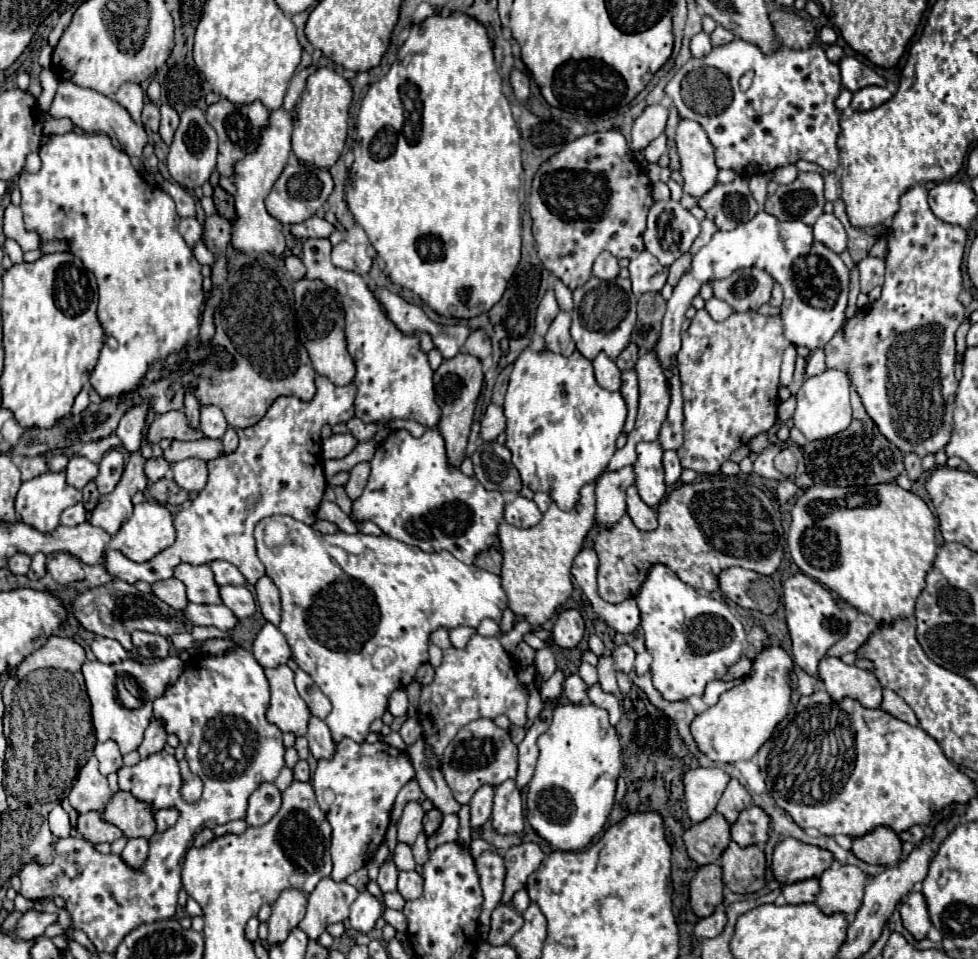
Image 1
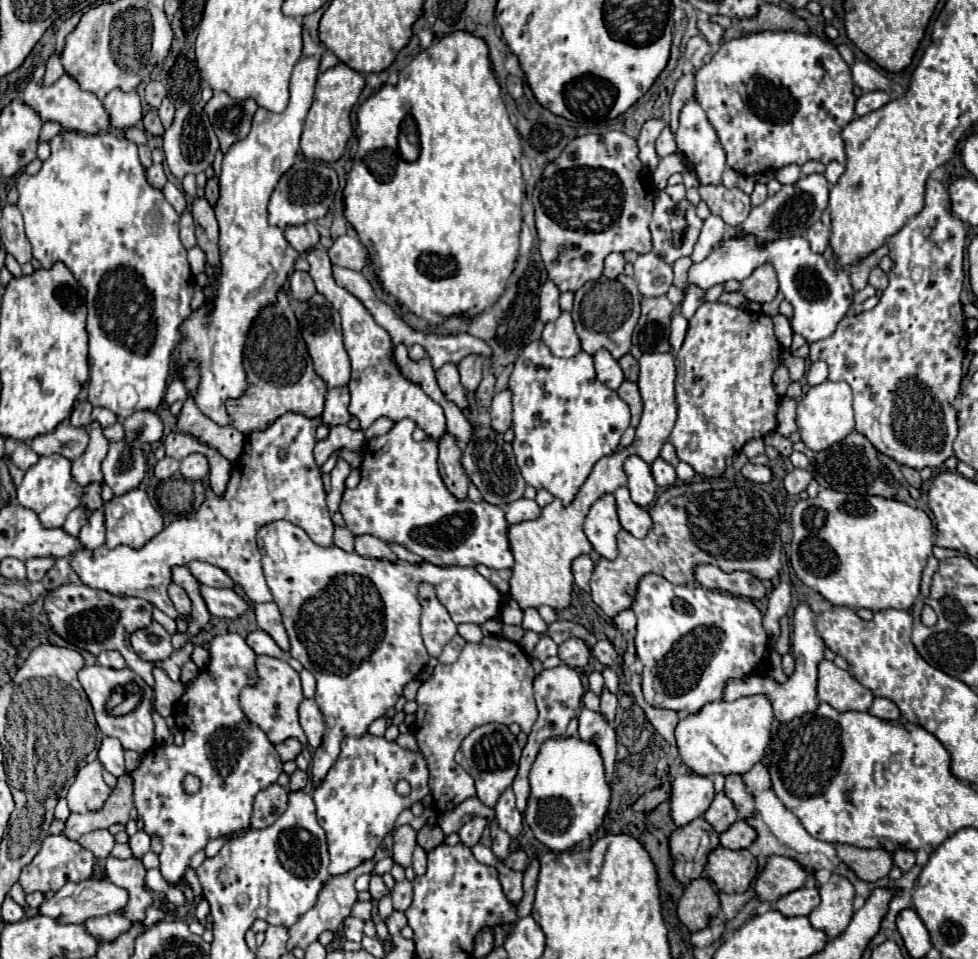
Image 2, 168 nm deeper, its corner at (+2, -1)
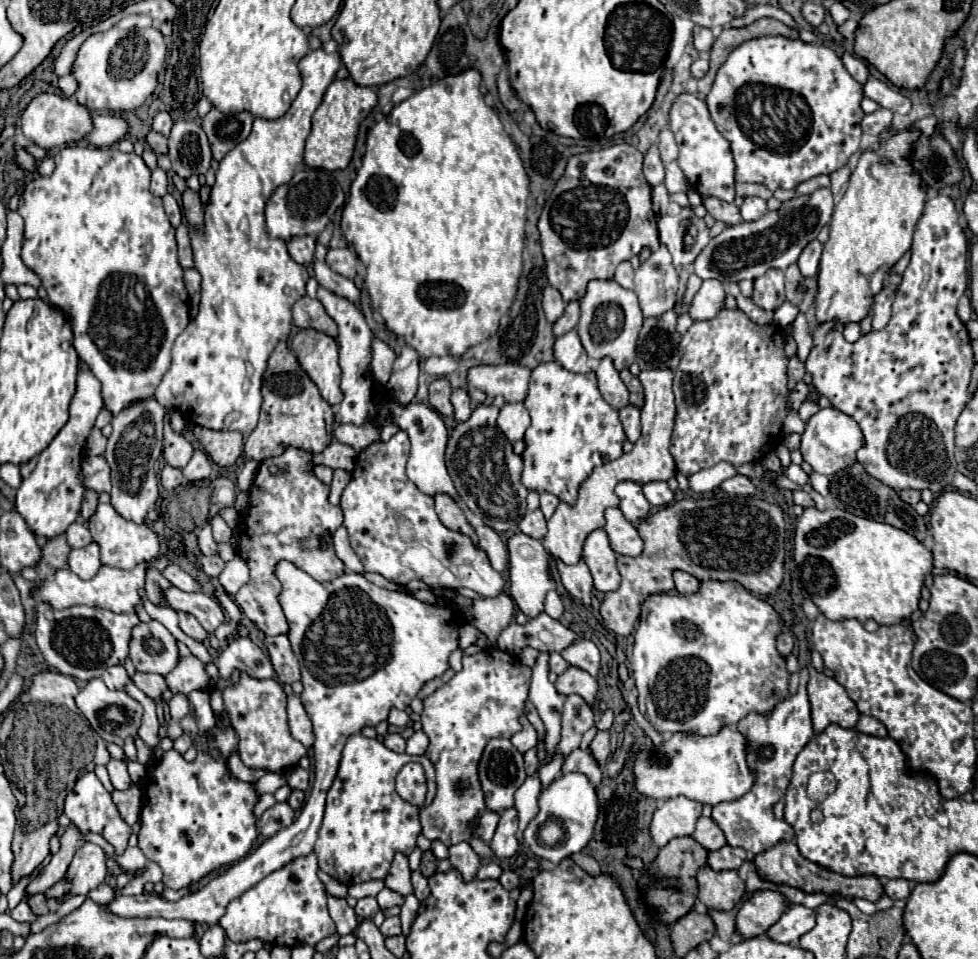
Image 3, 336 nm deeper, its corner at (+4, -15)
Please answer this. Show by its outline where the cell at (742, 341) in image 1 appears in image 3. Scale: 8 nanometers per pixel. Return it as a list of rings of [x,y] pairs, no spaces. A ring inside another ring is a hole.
[[[723,308],[719,312],[717,318],[713,320],[705,320],[705,322],[693,322],[693,326],[687,330],[687,334],[681,338],[681,344],[679,344],[679,354],[681,354],[681,362],[675,370],[675,380],[673,380],[673,392],[675,392],[675,404],[677,404],[677,418],[675,418],[675,430],[673,430],[673,436],[671,436],[671,456],[675,458],[675,464],[677,464],[677,470],[681,474],[685,474],[687,478],[701,472],[701,470],[707,470],[707,468],[713,468],[715,464],[719,462],[729,462],[733,466],[739,466],[739,464],[745,464],[745,462],[753,462],[753,460],[759,460],[763,454],[767,454],[773,446],[779,444],[779,438],[781,438],[781,424],[787,416],[787,396],[789,396],[789,390],[787,390],[787,374],[785,374],[785,368],[787,368],[787,356],[783,352],[783,346],[785,346],[785,336],[783,332],[779,330],[779,326],[775,324],[767,324],[767,326],[759,326],[755,322],[751,322],[745,312],[741,310],[727,310]]]

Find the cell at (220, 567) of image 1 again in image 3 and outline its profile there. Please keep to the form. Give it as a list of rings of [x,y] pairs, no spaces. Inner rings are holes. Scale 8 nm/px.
[[[169,564],[165,570],[163,570],[163,576],[179,590],[185,590],[185,592],[201,592],[201,584],[191,576],[187,574],[183,568],[179,568],[177,564]]]

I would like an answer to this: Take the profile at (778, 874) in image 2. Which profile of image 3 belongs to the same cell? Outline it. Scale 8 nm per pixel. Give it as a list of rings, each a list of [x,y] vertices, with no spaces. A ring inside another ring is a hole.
[[[775,890],[755,892],[751,898],[745,900],[741,910],[737,912],[737,932],[743,938],[765,936],[765,932],[779,920],[785,908],[787,902],[783,894]]]

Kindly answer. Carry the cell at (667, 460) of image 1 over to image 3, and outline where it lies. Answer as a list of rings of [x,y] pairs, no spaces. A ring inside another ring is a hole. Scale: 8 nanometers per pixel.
[[[649,482],[643,484],[643,494],[653,506],[665,506],[673,500],[673,490],[667,482]]]

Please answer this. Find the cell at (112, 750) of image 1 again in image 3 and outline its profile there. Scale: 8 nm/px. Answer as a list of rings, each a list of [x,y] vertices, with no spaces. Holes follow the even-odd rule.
[[[109,760],[107,770],[109,770],[111,782],[113,782],[113,786],[115,786],[117,790],[125,790],[125,788],[131,786],[131,780],[129,780],[129,774],[127,774],[127,766],[125,766],[125,762]]]

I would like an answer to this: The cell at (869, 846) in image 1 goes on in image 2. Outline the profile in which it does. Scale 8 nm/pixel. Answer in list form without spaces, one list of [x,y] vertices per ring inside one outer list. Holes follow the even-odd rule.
[[[835,844],[837,858],[851,868],[859,880],[875,882],[879,878],[885,878],[889,870],[893,868],[891,854],[887,850],[857,850],[855,846]]]

